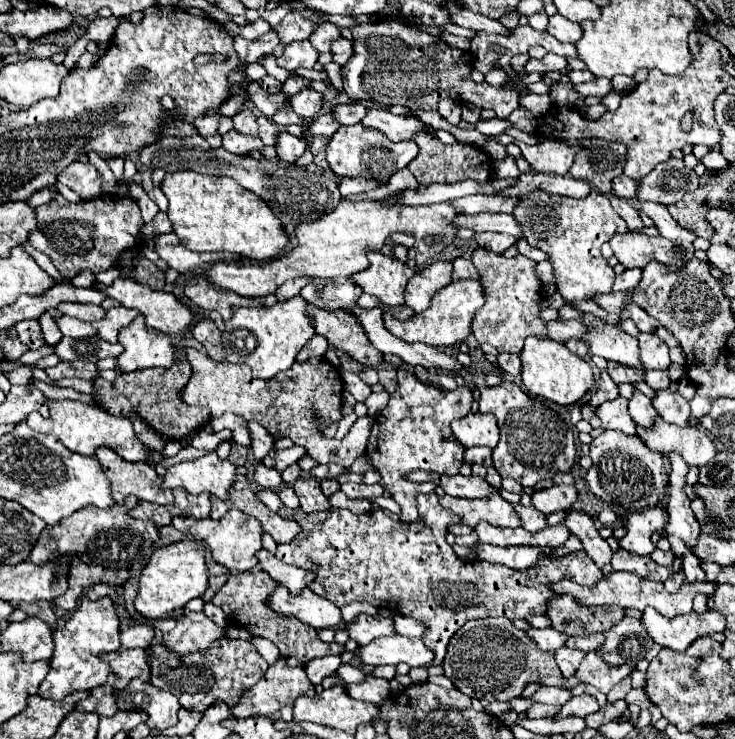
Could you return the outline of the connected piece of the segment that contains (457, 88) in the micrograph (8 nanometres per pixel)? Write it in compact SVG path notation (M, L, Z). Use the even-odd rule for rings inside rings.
M381 18L375 22L367 24L357 24L351 28L353 32L353 56L349 58L347 66L343 66L343 84L345 84L345 94L351 100L367 100L383 106L405 106L409 110L437 110L439 102L445 98L459 100L463 104L473 104L477 108L491 108L495 110L497 118L507 118L517 106L519 106L519 94L509 88L511 82L505 86L491 86L487 82L475 82L471 78L473 72L473 56L467 50L451 48L447 46L439 36L433 36L417 26L397 22L397 18Z

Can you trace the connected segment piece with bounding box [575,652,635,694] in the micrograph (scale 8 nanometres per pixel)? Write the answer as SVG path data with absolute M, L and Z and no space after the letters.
M587 652L583 662L577 668L577 674L585 684L591 684L599 688L603 694L607 694L617 682L627 678L633 672L635 664L623 664L623 666L611 666L603 660L599 652Z

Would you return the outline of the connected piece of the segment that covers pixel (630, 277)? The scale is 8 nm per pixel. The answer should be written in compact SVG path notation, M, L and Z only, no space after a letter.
M639 268L625 270L625 274L617 276L617 280L613 284L613 292L631 292L639 286L639 282L641 282L641 270Z

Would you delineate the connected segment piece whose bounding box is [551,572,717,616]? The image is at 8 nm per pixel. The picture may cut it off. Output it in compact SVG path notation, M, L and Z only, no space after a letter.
M611 572L609 576L603 576L599 580L597 586L579 586L571 580L561 580L557 584L551 584L553 590L557 590L559 594L571 594L577 598L579 604L583 606L609 606L609 604L617 604L621 608L637 608L637 610L645 610L647 606L653 606L659 614L663 616L679 616L679 614L687 614L693 610L693 598L697 594L705 594L707 598L711 598L717 590L717 584L713 582L693 582L693 584L683 584L681 590L677 594L669 594L661 582L653 582L647 578L639 578L631 572Z

